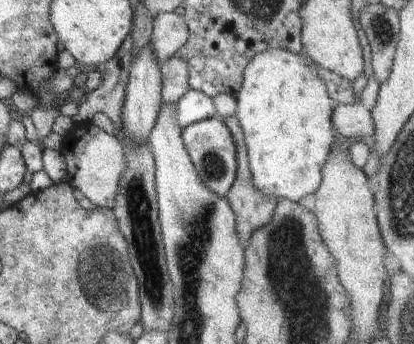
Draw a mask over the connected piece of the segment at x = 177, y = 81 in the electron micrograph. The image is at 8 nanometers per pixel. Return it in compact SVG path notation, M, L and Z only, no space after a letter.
M172 55L160 65L162 71L161 99L163 103L178 103L180 98L188 91L189 71L184 59Z

